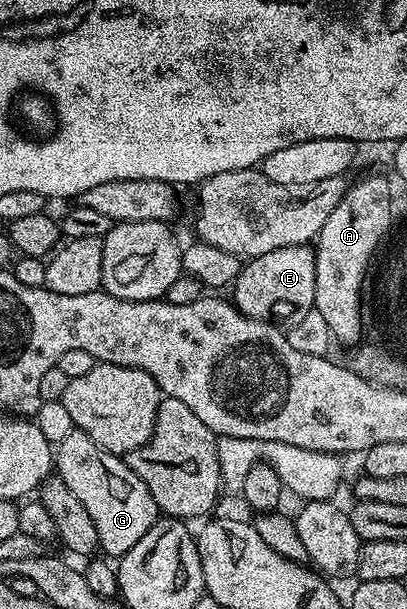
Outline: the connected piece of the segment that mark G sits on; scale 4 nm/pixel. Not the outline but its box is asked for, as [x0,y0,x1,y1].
[54,430,158,556]

